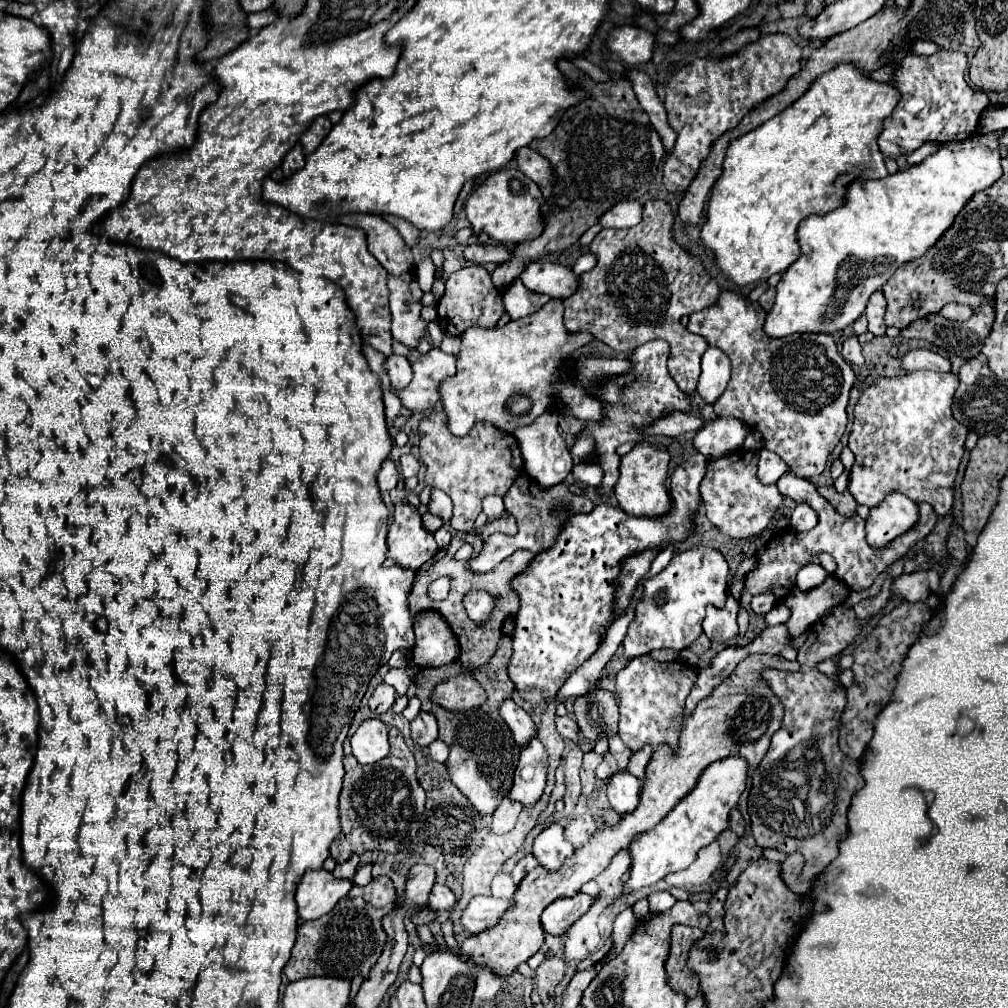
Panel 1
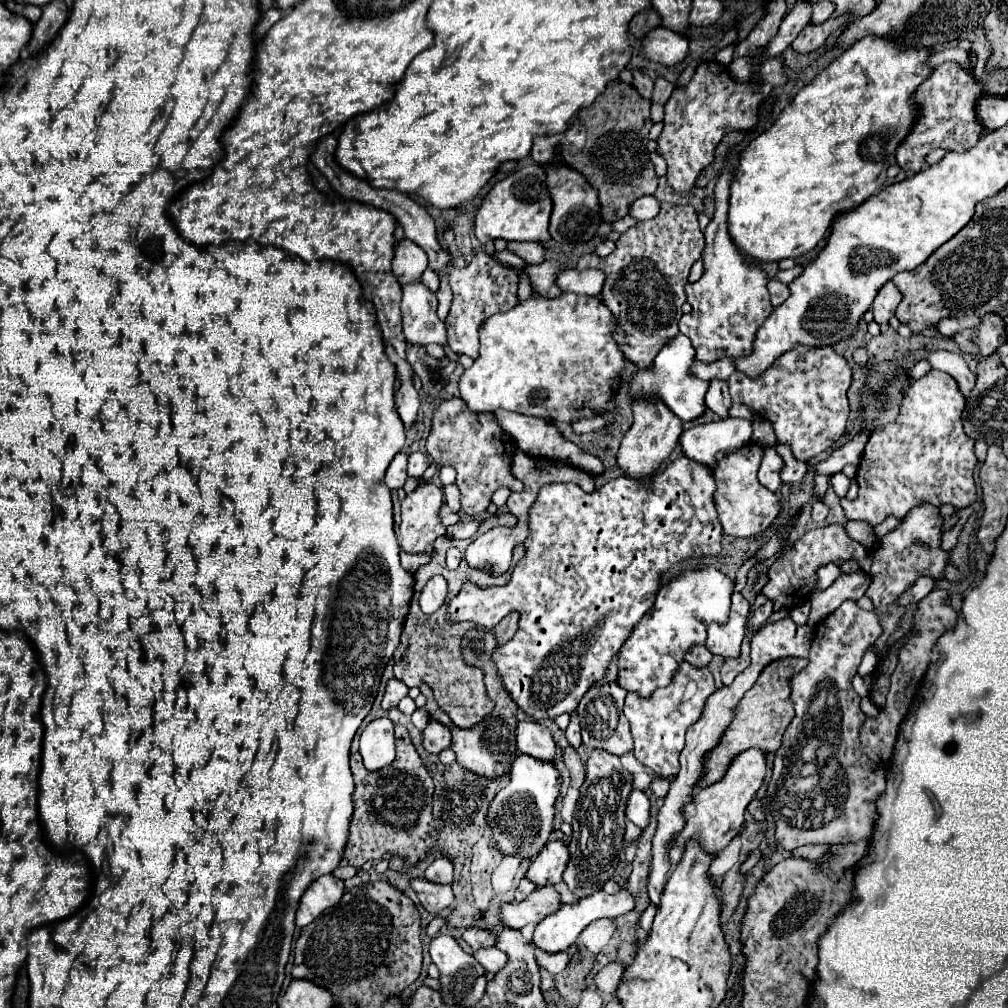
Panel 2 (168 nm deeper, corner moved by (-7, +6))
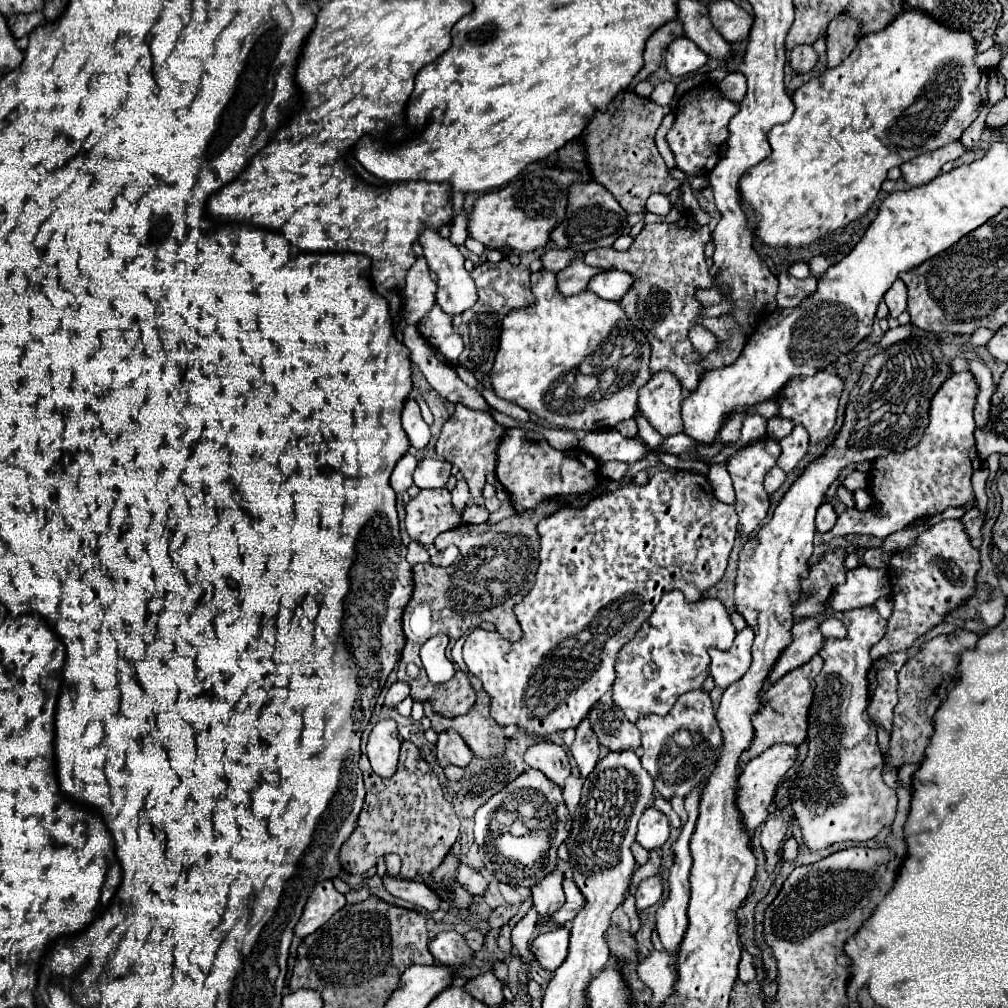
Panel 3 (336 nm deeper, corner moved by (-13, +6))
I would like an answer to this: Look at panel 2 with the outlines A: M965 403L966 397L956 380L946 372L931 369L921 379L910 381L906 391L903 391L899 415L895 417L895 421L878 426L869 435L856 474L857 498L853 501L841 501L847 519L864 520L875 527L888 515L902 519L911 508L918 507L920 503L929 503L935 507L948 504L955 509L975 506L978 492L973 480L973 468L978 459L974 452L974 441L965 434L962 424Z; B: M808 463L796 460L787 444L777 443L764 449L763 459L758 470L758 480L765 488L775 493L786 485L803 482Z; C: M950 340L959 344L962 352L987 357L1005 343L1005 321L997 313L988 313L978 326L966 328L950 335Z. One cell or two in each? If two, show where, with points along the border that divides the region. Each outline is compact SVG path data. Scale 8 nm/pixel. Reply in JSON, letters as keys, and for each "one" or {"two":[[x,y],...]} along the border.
{"A":"one","B":{"two":[[774,447],[783,461],[783,467],[779,474],[781,484]]},"C":"one"}

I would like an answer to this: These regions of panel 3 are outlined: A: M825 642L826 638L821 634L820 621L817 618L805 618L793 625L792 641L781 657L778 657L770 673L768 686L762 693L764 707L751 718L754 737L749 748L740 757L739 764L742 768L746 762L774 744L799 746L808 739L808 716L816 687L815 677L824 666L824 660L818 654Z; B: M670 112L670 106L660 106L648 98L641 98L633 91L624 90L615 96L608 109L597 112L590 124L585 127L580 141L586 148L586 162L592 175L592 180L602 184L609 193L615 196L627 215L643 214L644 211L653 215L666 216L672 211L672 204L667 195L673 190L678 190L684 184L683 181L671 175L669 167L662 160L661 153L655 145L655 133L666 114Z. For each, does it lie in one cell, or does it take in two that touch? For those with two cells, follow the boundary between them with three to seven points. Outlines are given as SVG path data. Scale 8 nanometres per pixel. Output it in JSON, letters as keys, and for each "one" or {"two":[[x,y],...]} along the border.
{"A":{"two":[[817,655],[813,655],[805,663],[799,667],[794,667],[768,685]]},"B":{"two":[[666,195],[660,192],[653,193],[645,202],[646,210]]}}

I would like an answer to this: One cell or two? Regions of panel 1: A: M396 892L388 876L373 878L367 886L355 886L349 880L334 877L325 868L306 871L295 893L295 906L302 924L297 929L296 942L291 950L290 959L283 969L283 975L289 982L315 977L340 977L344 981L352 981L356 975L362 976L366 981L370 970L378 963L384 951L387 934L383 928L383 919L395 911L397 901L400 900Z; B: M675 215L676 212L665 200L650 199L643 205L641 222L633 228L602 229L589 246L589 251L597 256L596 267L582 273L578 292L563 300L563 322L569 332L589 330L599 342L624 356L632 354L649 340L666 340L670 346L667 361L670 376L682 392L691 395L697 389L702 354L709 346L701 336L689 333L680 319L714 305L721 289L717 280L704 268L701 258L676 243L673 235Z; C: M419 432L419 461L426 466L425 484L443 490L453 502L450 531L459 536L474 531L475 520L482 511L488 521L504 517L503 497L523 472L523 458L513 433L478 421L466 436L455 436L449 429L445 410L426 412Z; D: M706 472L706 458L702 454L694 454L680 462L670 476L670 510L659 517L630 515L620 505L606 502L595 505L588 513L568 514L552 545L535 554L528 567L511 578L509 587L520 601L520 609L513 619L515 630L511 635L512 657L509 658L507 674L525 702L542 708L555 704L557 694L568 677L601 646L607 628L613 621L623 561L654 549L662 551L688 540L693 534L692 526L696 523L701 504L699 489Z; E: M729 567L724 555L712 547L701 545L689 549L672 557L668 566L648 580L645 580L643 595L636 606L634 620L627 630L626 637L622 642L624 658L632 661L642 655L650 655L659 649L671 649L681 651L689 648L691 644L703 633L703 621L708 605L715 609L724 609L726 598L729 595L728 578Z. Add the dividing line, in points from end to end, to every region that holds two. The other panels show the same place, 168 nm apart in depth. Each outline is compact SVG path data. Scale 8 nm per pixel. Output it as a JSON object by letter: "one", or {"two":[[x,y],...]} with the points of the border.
{"A":{"two":[[353,885],[329,911],[315,919],[302,923]]},"B":"one","C":{"two":[[502,497],[496,494],[485,496],[482,499],[483,510]]},"D":"one","E":"one"}

